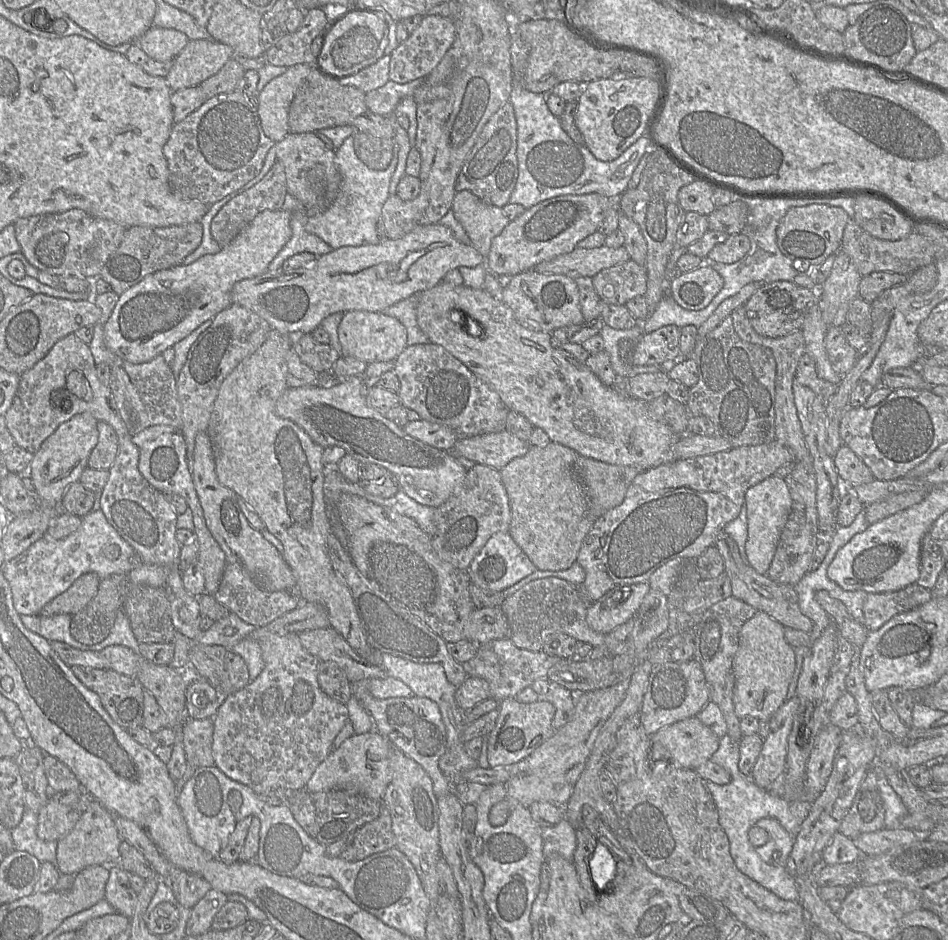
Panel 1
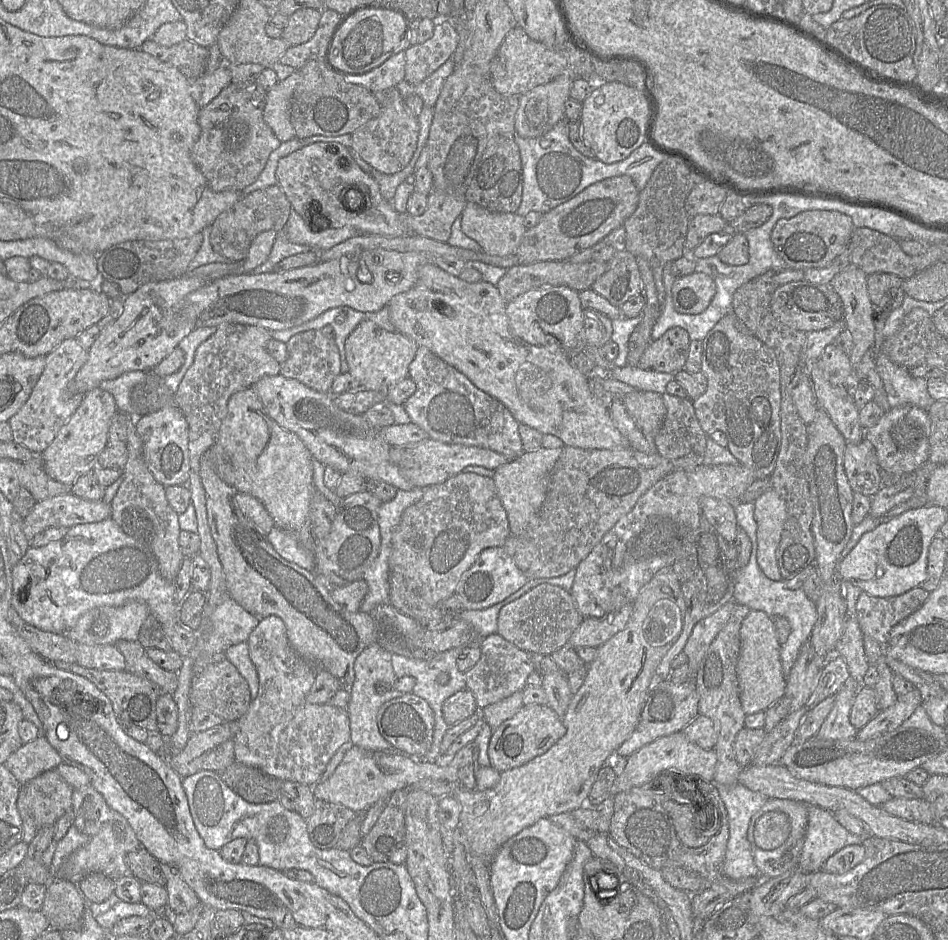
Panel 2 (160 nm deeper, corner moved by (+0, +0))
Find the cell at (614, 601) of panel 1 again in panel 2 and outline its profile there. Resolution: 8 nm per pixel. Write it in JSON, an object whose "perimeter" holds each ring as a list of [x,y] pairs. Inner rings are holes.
{"perimeter":[[[627,603],[618,611],[601,618],[584,618],[568,640],[568,645],[575,649],[578,647],[598,648],[626,627],[632,612],[633,603]]]}

